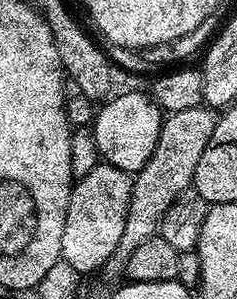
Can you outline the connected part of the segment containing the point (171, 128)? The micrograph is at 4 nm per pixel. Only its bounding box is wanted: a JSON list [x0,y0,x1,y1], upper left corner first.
[102,104,217,278]

